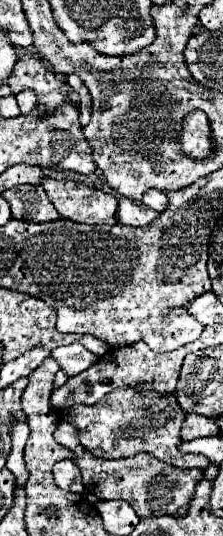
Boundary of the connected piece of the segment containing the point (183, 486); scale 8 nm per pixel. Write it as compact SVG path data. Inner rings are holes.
M59 422L55 430L55 440L63 448L71 450L75 454L73 462L79 466L83 474L83 486L87 492L97 496L99 500L125 500L133 506L139 518L149 516L185 516L189 510L189 502L193 500L193 492L197 482L203 480L203 470L181 470L173 468L155 456L133 456L129 460L97 460L95 456L89 456L85 448L77 444L77 430L69 422Z

